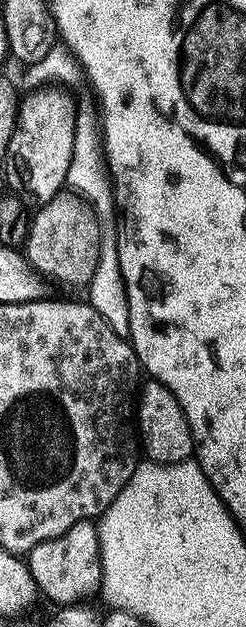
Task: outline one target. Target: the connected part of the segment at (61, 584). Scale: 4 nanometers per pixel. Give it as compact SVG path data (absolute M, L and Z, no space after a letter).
M90 519L81 521L65 533L49 541L41 541L25 556L27 568L35 582L38 594L52 599L55 605L83 605L100 594L103 586L103 566L99 548L99 528Z

